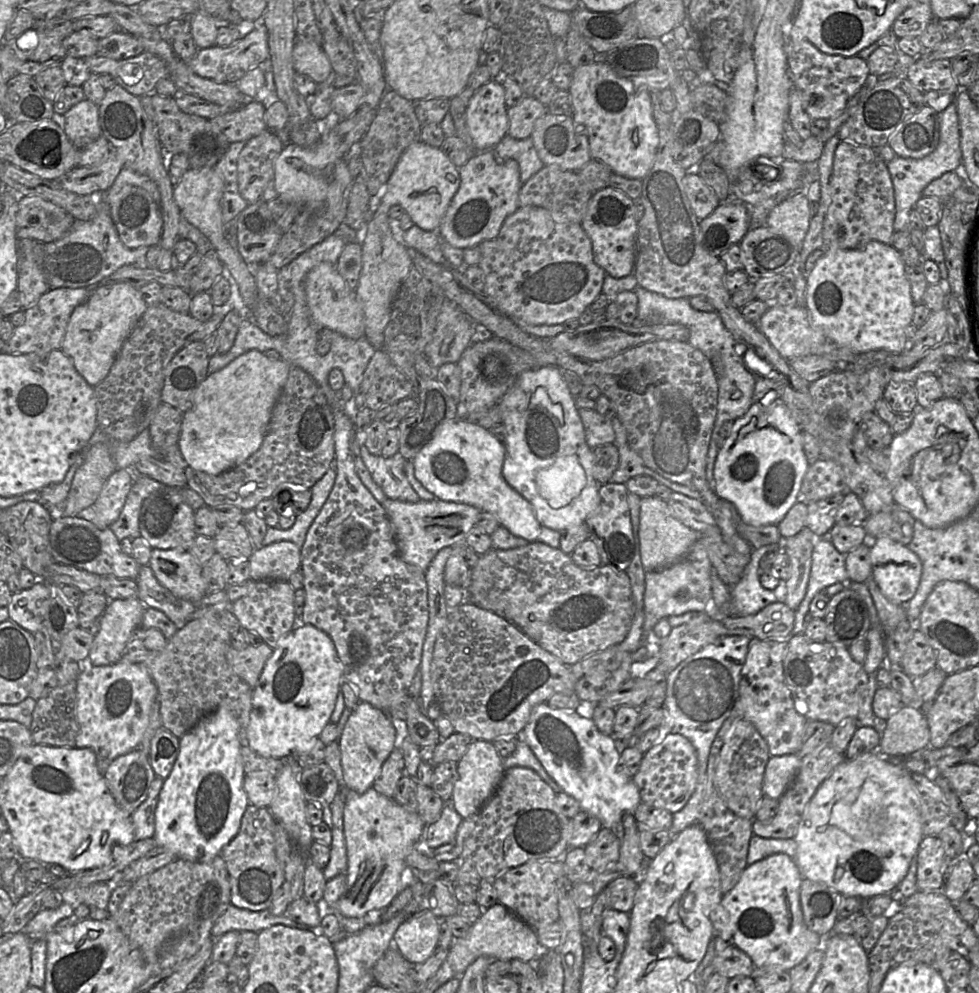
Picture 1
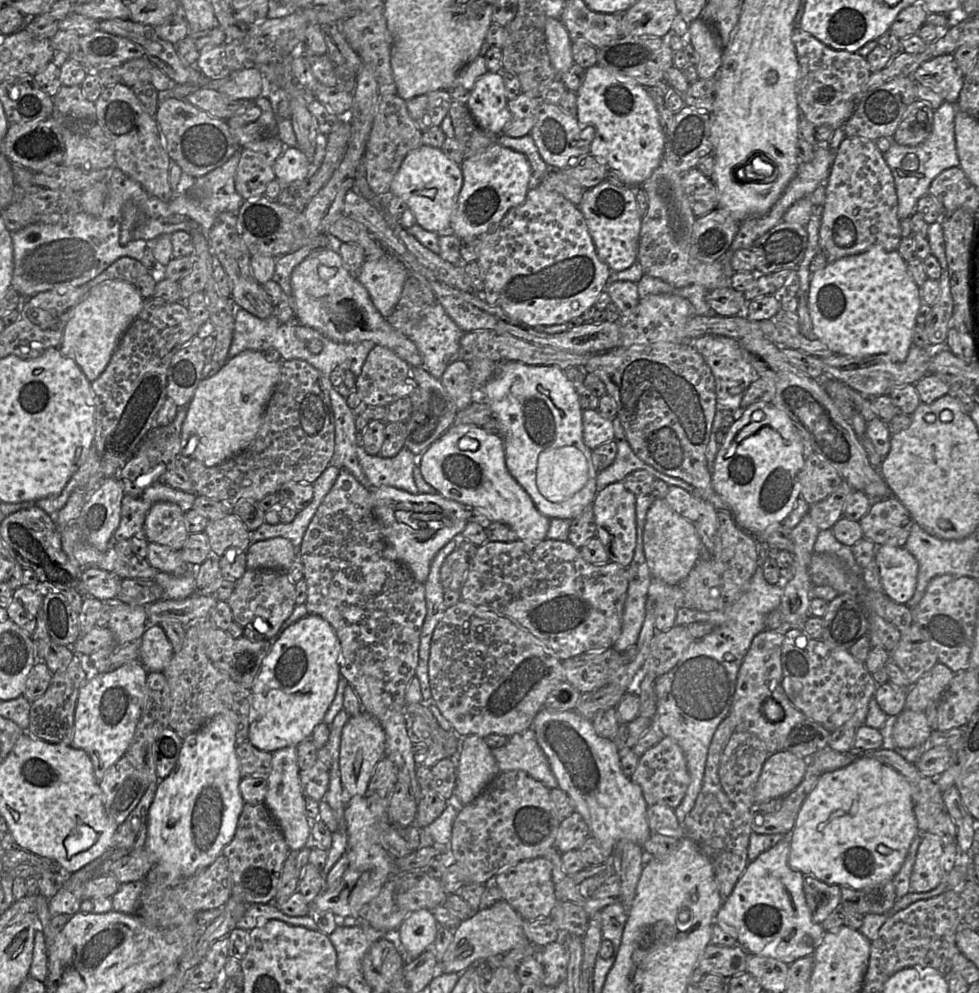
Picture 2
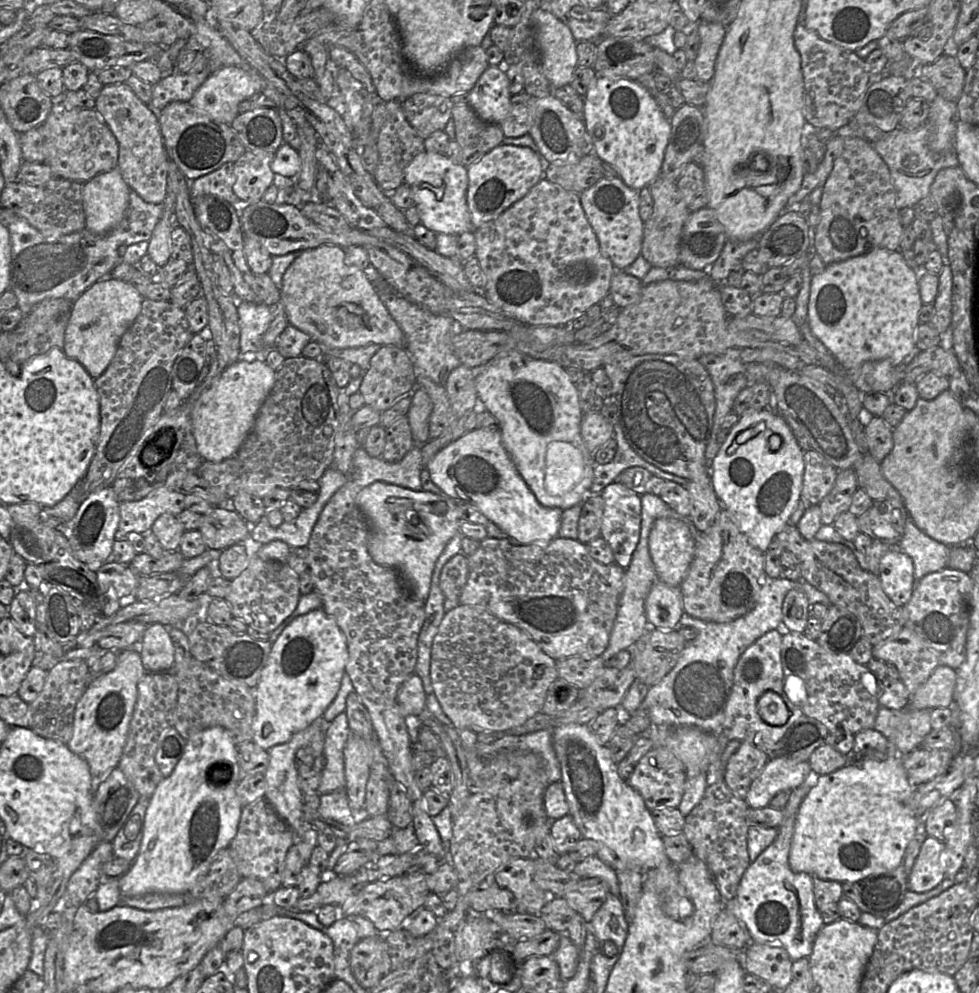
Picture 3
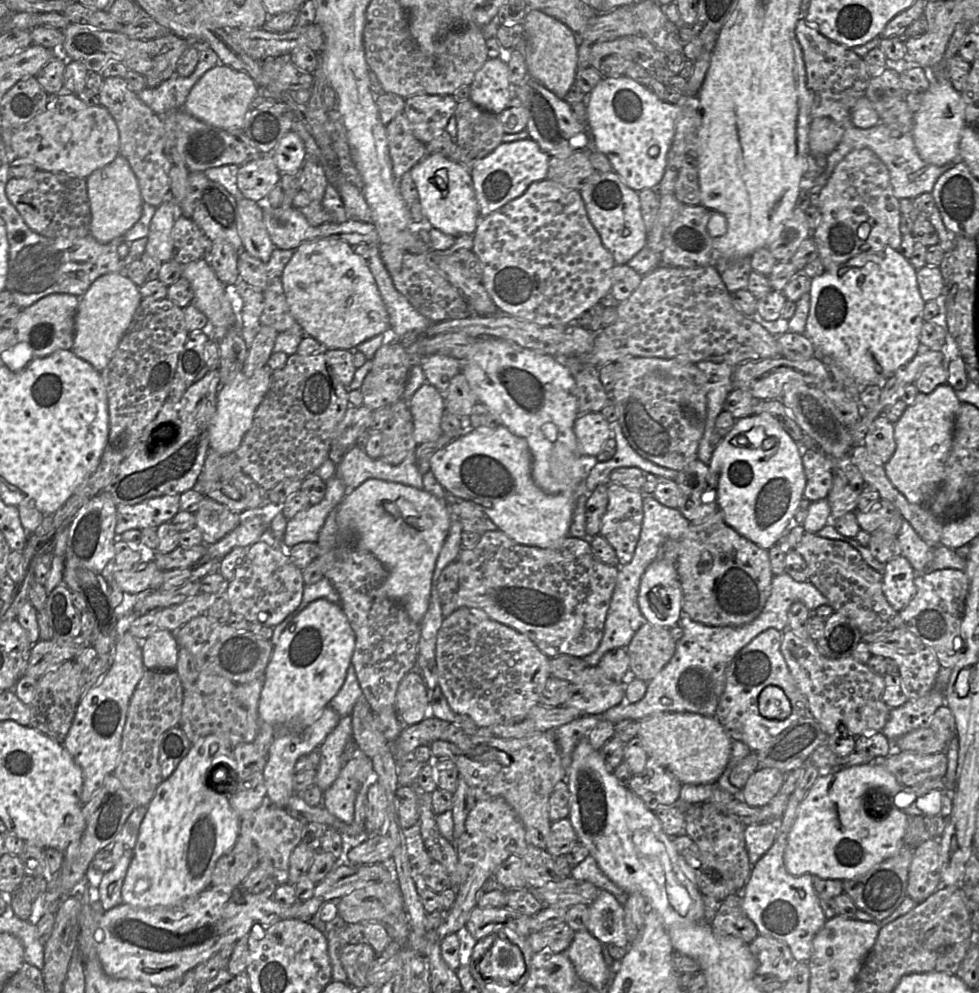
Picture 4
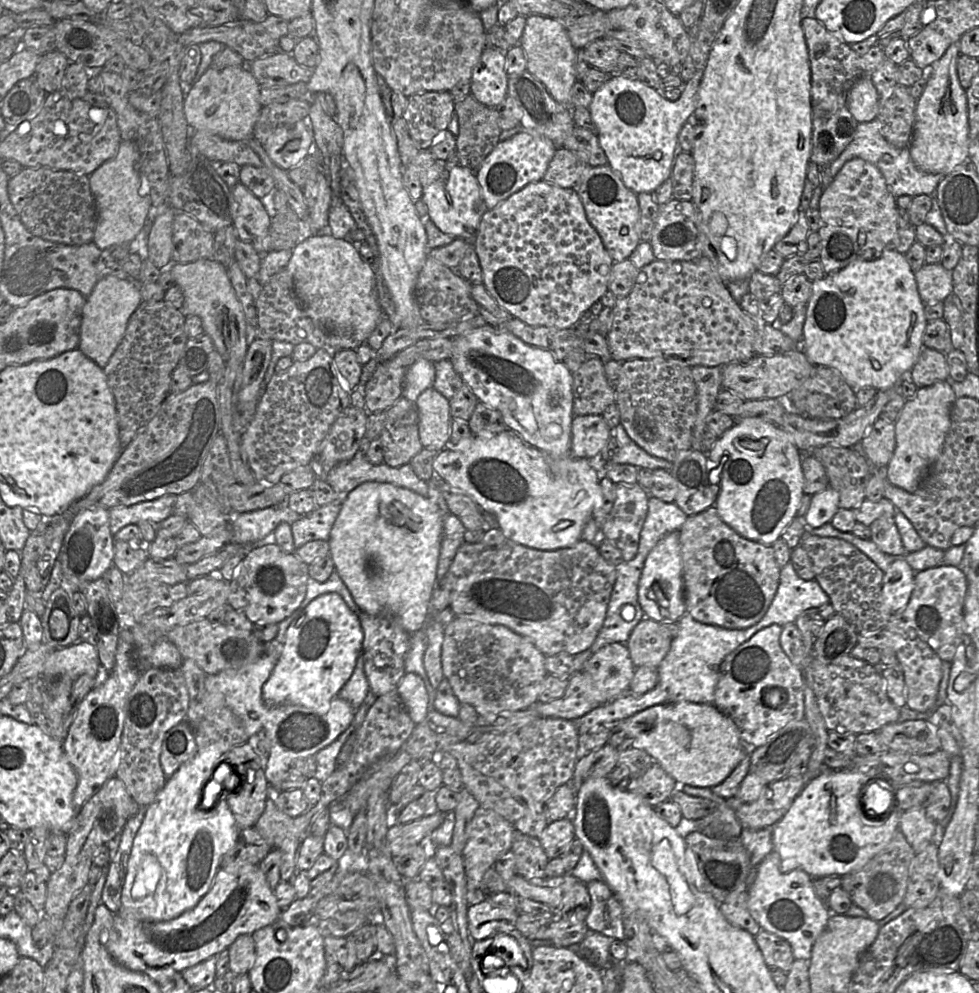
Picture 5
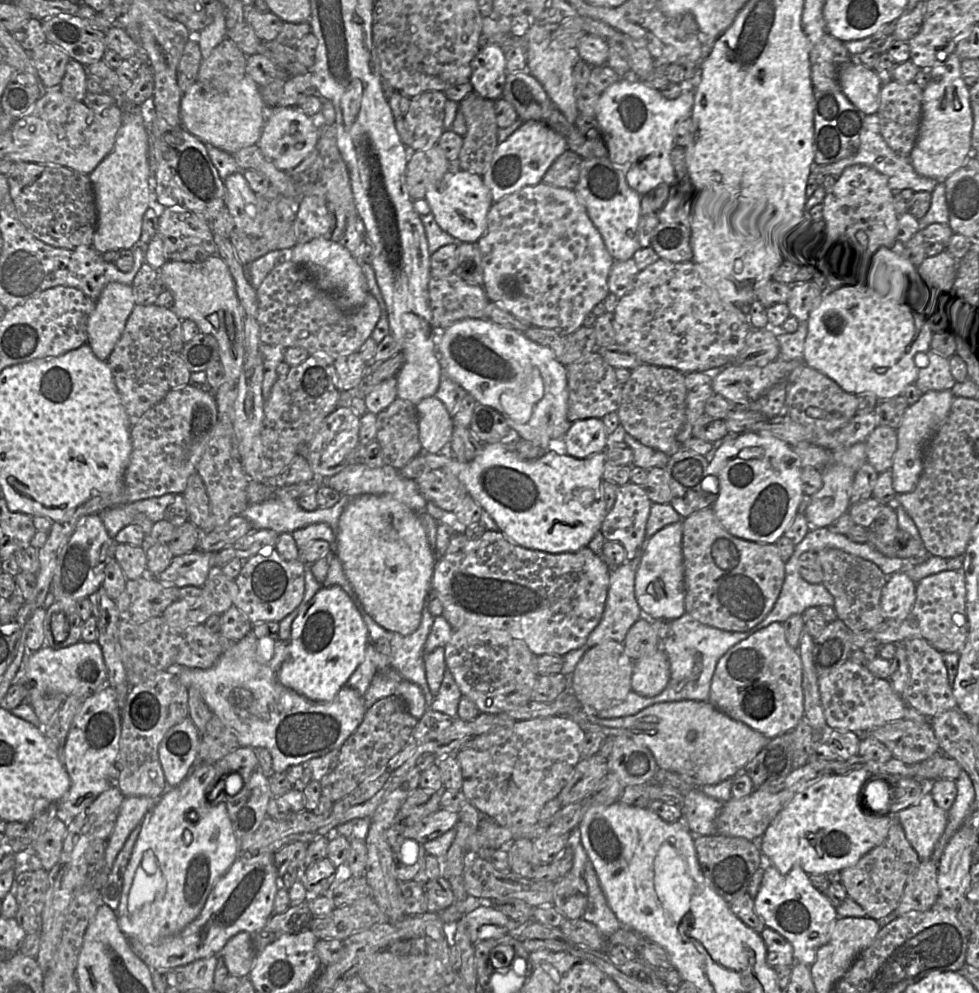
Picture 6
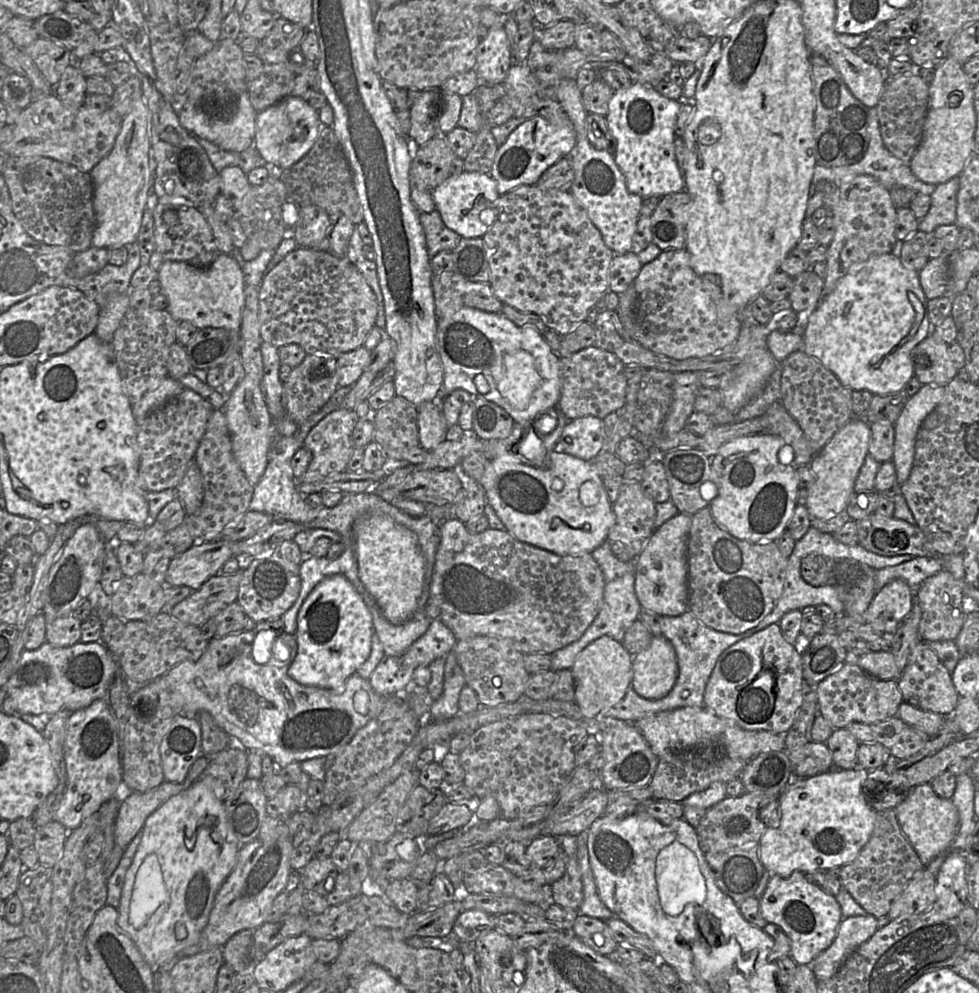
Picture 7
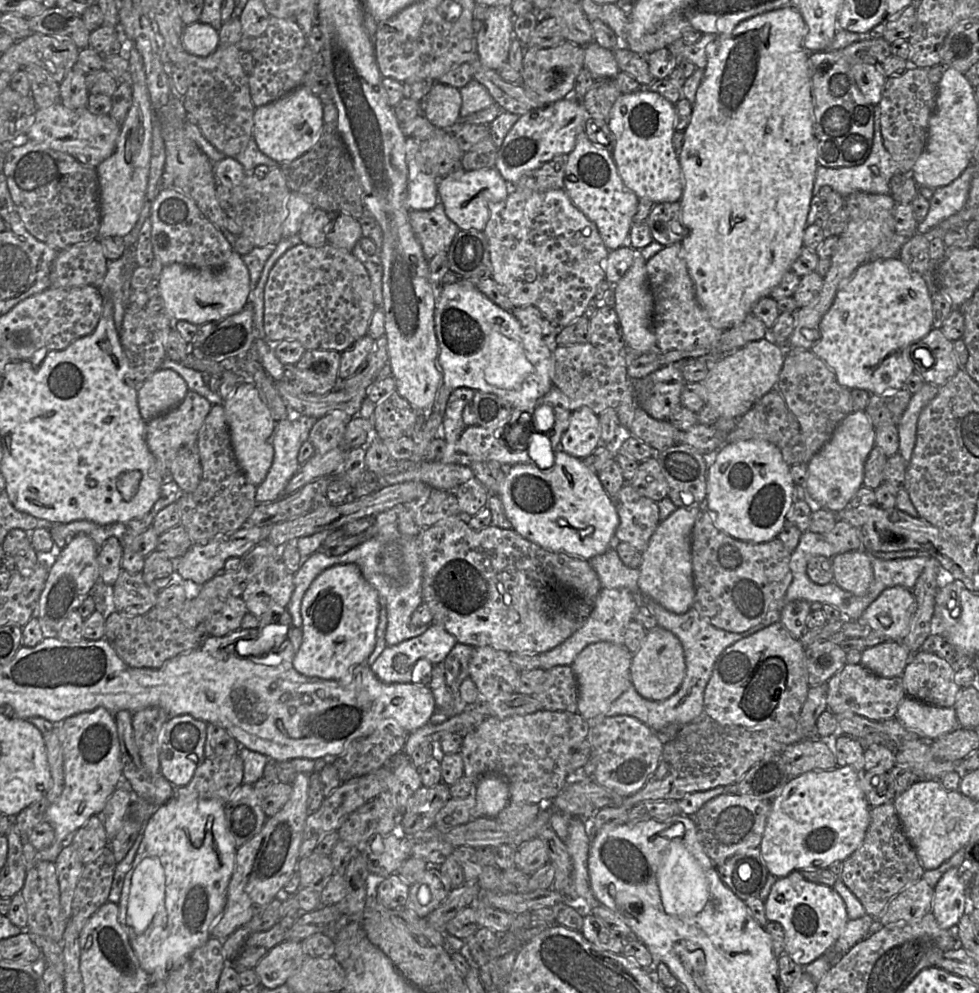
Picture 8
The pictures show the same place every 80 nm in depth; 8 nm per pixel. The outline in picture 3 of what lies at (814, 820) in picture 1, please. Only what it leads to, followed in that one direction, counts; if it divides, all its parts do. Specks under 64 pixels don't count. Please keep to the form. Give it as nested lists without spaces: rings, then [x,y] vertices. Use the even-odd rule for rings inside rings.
[[[889,741],[886,753],[886,760],[848,763],[834,772],[815,777],[815,785],[803,799],[796,816],[788,858],[792,871],[843,883],[857,882],[902,864],[920,820],[913,813],[911,785],[902,765],[903,755]]]

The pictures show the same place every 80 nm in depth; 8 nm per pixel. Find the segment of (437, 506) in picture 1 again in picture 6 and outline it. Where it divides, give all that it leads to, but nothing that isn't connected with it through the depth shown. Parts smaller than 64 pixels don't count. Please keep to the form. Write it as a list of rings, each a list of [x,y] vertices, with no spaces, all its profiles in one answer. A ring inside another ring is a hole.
[[[361,494],[355,496],[349,500],[340,516],[336,530],[335,543],[331,545],[331,549],[334,551],[335,556],[340,559],[345,576],[367,614],[384,629],[400,633],[401,635],[409,635],[417,630],[421,622],[425,600],[427,599],[430,589],[432,589],[432,577],[436,566],[435,552],[428,542],[425,528],[417,512],[389,495]]]

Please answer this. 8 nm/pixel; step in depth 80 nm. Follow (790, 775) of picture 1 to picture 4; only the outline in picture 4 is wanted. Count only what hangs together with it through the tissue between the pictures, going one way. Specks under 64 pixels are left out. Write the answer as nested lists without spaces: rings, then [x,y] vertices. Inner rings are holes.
[[[776,768],[757,769],[741,790],[741,799],[751,807],[768,804],[779,792],[785,774]]]

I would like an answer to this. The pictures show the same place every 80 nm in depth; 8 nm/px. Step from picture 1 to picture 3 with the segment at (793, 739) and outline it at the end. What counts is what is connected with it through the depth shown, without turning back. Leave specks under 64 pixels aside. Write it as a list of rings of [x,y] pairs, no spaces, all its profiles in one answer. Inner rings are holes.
[[[777,629],[771,630],[757,639],[740,656],[734,668],[733,684],[722,723],[722,733],[728,740],[749,741],[764,752],[771,752],[793,723],[804,715],[800,708],[791,703],[784,686],[781,661],[782,639],[783,635]],[[768,690],[781,695],[790,711],[790,716],[783,725],[768,724],[758,713],[758,700]]]

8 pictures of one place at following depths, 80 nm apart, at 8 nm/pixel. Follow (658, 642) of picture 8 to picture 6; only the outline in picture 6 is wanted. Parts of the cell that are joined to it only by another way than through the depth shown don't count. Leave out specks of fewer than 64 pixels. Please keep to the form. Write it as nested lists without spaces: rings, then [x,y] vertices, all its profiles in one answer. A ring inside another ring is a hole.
[[[662,648],[652,655],[634,661],[631,689],[639,695],[658,695],[665,689],[669,679],[669,661]]]

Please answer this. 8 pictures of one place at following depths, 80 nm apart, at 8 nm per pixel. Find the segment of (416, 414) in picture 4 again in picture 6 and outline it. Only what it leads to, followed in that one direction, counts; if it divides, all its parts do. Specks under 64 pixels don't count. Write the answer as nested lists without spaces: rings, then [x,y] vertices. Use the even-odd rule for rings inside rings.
[[[434,395],[417,405],[419,439],[423,451],[436,454],[449,448],[454,431],[453,417]]]

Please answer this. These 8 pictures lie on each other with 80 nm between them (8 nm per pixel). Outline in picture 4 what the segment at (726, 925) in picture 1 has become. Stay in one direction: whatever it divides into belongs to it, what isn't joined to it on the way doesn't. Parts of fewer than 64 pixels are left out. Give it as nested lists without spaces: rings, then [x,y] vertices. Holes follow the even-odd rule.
[[[810,761],[805,764],[803,775],[788,797],[783,815],[778,821],[776,839],[770,849],[752,866],[750,876],[742,891],[743,910],[756,925],[759,934],[785,943],[796,962],[808,962],[813,950],[813,939],[827,919],[813,886],[813,876],[810,874],[791,875],[785,868],[783,857],[798,807],[819,775],[819,770]]]

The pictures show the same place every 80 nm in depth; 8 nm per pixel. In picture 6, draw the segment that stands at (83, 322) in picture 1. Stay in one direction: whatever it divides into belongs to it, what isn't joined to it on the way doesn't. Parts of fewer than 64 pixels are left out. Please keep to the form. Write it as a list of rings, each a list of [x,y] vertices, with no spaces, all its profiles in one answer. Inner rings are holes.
[[[111,282],[105,286],[87,322],[87,343],[99,360],[109,359],[135,306],[132,285]]]

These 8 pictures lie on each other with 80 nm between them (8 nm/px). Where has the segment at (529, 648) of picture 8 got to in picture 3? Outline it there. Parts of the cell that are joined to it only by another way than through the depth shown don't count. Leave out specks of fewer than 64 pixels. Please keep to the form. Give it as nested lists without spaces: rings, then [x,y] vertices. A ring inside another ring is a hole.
[[[559,536],[547,544],[520,544],[510,538],[487,537],[467,558],[468,578],[459,604],[485,610],[518,627],[556,661],[574,656],[591,659],[606,650],[624,588],[625,569],[618,564],[602,564],[592,558],[586,544]]]

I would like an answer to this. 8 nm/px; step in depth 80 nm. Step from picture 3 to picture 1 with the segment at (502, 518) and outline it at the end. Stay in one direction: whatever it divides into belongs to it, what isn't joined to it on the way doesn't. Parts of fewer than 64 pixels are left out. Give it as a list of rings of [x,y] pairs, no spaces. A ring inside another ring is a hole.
[[[450,420],[413,458],[415,477],[436,498],[466,503],[495,515],[500,525],[528,542],[538,540],[541,524],[533,506],[503,478],[506,449],[495,436],[466,420]]]

